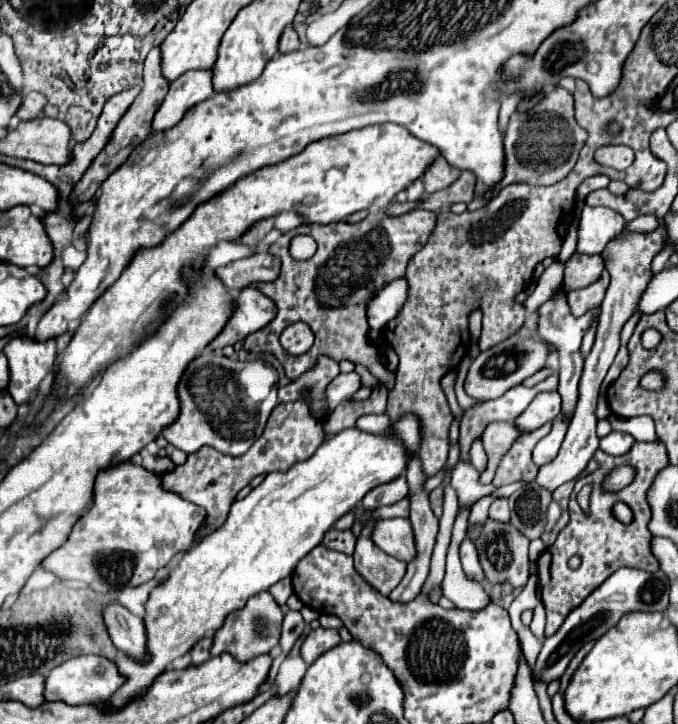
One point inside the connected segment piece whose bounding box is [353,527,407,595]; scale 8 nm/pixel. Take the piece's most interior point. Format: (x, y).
(383, 572)

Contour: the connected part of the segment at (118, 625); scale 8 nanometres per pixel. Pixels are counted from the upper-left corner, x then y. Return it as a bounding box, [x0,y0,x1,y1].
[103,603,147,659]

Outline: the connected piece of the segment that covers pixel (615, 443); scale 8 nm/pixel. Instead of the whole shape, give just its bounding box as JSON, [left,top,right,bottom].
[601,431,635,455]

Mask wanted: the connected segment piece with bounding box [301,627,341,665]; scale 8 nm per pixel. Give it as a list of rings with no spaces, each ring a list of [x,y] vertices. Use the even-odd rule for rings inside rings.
[[[315,629],[307,635],[307,639],[301,645],[301,657],[307,665],[311,665],[319,655],[323,655],[325,651],[337,647],[341,643],[341,637],[335,629]]]

